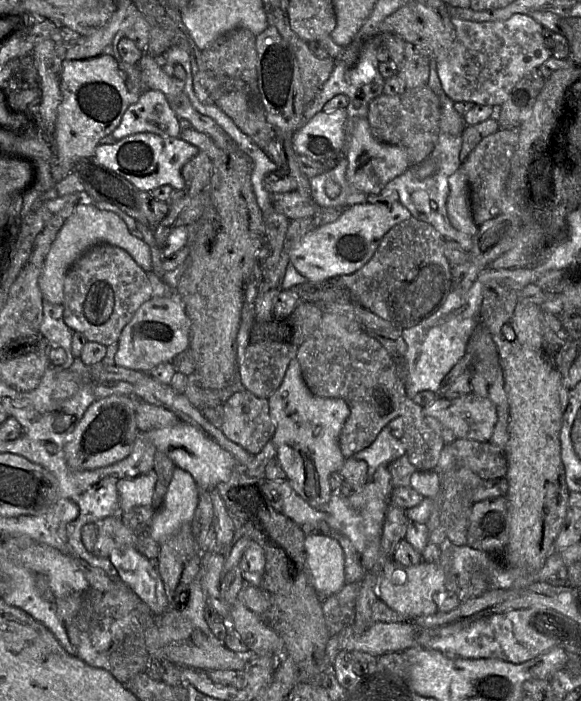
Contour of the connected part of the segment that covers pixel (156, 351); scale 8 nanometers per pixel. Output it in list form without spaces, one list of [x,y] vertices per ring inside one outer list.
[[[176,291],[166,297],[153,296],[143,303],[123,328],[117,344],[116,366],[148,373],[189,349],[189,319]]]

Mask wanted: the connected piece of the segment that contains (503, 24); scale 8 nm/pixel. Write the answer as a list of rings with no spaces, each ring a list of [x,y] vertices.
[[[514,14],[507,20],[474,22],[451,19],[456,39],[449,55],[437,61],[437,73],[446,95],[454,102],[473,102],[498,109],[515,85],[552,54],[543,37],[544,27],[532,17]]]

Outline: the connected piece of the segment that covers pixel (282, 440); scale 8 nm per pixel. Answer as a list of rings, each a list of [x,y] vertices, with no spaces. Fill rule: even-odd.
[[[296,357],[289,363],[281,385],[268,401],[275,424],[272,441],[287,480],[293,490],[311,506],[323,506],[329,502],[333,493],[329,477],[333,472],[339,472],[346,459],[340,448],[339,437],[350,414],[348,404],[340,398],[313,394],[303,379]]]

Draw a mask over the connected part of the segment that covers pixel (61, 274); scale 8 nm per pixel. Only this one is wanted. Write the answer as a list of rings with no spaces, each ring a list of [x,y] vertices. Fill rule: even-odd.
[[[78,203],[61,227],[45,258],[38,280],[43,299],[52,304],[63,304],[67,271],[82,254],[98,243],[122,248],[146,273],[153,271],[149,246],[142,239],[134,237],[117,214],[100,210],[92,203]]]

